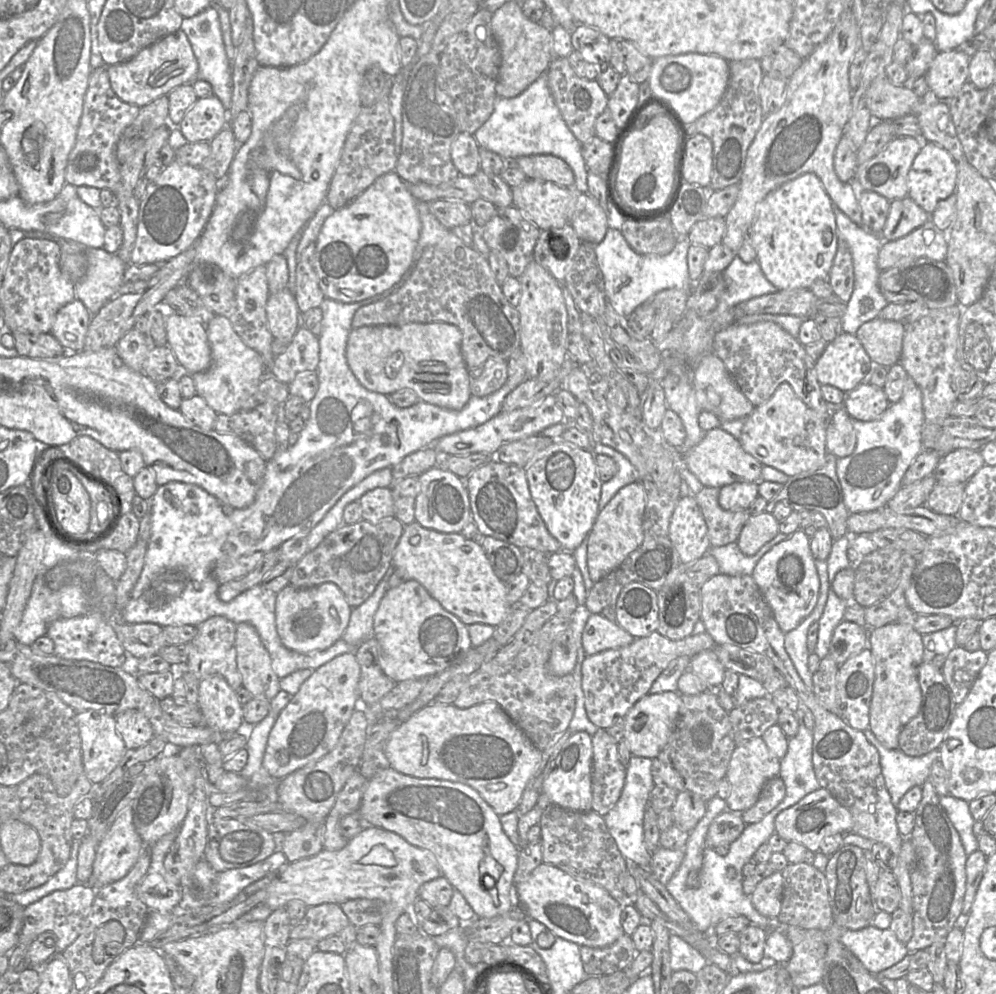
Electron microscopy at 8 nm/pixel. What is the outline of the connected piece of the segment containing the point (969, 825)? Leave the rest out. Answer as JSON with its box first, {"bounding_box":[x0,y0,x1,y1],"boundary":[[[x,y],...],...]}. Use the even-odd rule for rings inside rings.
{"bounding_box":[940,795,979,855],"boundary":[[[948,795],[940,796],[940,803],[959,833],[966,855],[977,851],[979,849],[978,837],[973,830],[976,821],[970,812],[969,802]]]}

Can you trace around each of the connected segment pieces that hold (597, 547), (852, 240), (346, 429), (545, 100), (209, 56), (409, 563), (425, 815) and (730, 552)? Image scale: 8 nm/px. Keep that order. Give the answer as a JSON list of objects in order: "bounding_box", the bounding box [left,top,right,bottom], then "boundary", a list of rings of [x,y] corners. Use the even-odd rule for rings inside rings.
[{"bounding_box":[587,481,646,583],"boundary":[[[641,481],[622,487],[596,518],[588,535],[587,566],[591,580],[596,583],[618,568],[626,557],[643,542],[643,518],[646,493]]]},{"bounding_box":[834,205,888,335],"boundary":[[[835,205],[834,213],[838,240],[843,240],[849,247],[854,267],[854,288],[846,305],[845,313],[841,318],[842,330],[854,335],[862,324],[878,317],[880,311],[888,304],[878,285],[881,271],[877,265],[878,254],[885,240],[880,234],[871,233],[857,225]]]},{"bounding_box":[121,288,518,679],"boundary":[[[392,288],[384,291],[381,294],[372,296],[370,298],[358,301],[358,302],[353,302],[353,303],[344,303],[336,300],[332,300],[329,298],[324,298],[324,300],[321,302],[321,305],[319,306],[322,310],[322,330],[321,333],[318,337],[319,340],[319,348],[320,348],[320,353],[319,353],[319,363],[318,367],[316,369],[317,377],[318,377],[318,390],[316,392],[316,395],[314,398],[310,401],[309,407],[310,407],[310,416],[308,420],[305,422],[305,427],[304,429],[299,433],[298,435],[298,441],[294,445],[289,445],[289,447],[285,451],[278,451],[275,453],[274,457],[267,461],[266,463],[266,472],[264,475],[264,479],[262,482],[262,485],[258,489],[255,500],[254,502],[247,508],[244,509],[234,509],[233,513],[231,515],[225,515],[222,511],[222,504],[221,502],[208,493],[206,490],[201,488],[198,485],[195,484],[189,484],[189,483],[184,483],[184,482],[179,482],[179,481],[172,481],[169,482],[165,485],[158,486],[157,491],[155,492],[153,498],[150,501],[150,513],[151,513],[151,535],[149,538],[149,541],[147,543],[147,552],[145,555],[145,560],[144,560],[144,566],[142,569],[142,572],[140,574],[140,577],[134,586],[130,598],[123,608],[121,612],[121,619],[125,623],[154,623],[158,624],[161,627],[165,626],[175,626],[175,625],[195,625],[197,626],[198,624],[204,622],[205,620],[209,619],[210,617],[213,616],[223,616],[235,624],[241,623],[241,622],[247,622],[251,624],[257,631],[264,647],[269,653],[269,656],[272,661],[272,667],[276,675],[278,676],[279,679],[282,679],[289,674],[302,670],[302,669],[312,669],[316,670],[320,666],[328,663],[331,661],[333,658],[344,654],[344,653],[349,653],[349,652],[354,652],[356,647],[353,647],[352,645],[346,643],[343,639],[339,639],[336,641],[332,646],[329,648],[322,650],[322,651],[317,651],[313,653],[307,653],[307,654],[302,654],[293,650],[290,650],[286,648],[277,633],[276,629],[276,619],[275,619],[275,606],[276,606],[276,596],[277,594],[274,593],[273,591],[270,591],[266,589],[263,585],[255,585],[252,588],[242,592],[240,595],[235,597],[233,600],[229,602],[223,602],[219,599],[217,595],[218,588],[220,584],[216,581],[216,579],[213,577],[212,571],[215,566],[215,564],[218,561],[234,561],[237,558],[245,555],[250,555],[253,554],[254,552],[269,552],[272,550],[276,550],[278,547],[280,547],[281,544],[283,544],[285,541],[288,539],[295,537],[295,536],[308,536],[310,531],[323,519],[323,517],[326,515],[326,513],[337,503],[337,501],[353,486],[357,485],[359,482],[361,482],[364,478],[372,474],[373,472],[383,469],[383,468],[392,468],[396,464],[402,461],[404,457],[407,455],[418,451],[420,449],[426,448],[428,446],[433,446],[433,444],[440,439],[443,436],[450,435],[456,432],[464,431],[467,429],[475,428],[477,426],[480,426],[484,424],[485,422],[489,421],[493,417],[495,417],[497,414],[499,414],[502,411],[502,404],[505,400],[505,398],[518,386],[515,384],[511,384],[511,382],[506,382],[498,391],[484,396],[484,397],[477,397],[477,396],[471,396],[468,403],[461,409],[461,410],[450,410],[446,408],[442,408],[433,404],[429,404],[424,401],[418,401],[416,404],[406,407],[406,408],[400,408],[395,406],[389,399],[389,396],[381,394],[381,393],[376,393],[372,392],[368,389],[366,389],[356,378],[354,373],[351,371],[347,359],[346,359],[346,345],[347,345],[347,340],[348,336],[351,332],[352,328],[352,319],[355,314],[355,312],[361,308],[362,306],[377,302],[387,296],[389,296],[392,293]],[[383,435],[387,435],[388,437],[388,443],[384,444],[382,441]]]},{"bounding_box":[473,71,588,193],"boundary":[[[547,71],[518,96],[512,98],[497,96],[491,116],[473,136],[481,148],[497,153],[507,161],[537,154],[557,156],[572,168],[575,189],[588,193],[588,169],[582,155],[582,143],[567,126],[551,95]]]},{"bounding_box":[180,6,233,111],"boundary":[[[209,6],[193,17],[183,17],[180,29],[186,34],[197,59],[199,67],[197,79],[210,83],[213,94],[228,111],[231,107],[233,91],[232,67],[226,54],[216,6]]]},{"bounding_box":[392,521,511,627],"boundary":[[[416,521],[405,525],[393,553],[392,566],[403,572],[407,580],[420,583],[445,610],[466,626],[481,623],[497,627],[511,607],[507,600],[507,584],[495,575],[482,545],[474,539],[465,538],[461,533],[438,532],[422,527]]]},{"bounding_box":[358,767,518,918],"boundary":[[[381,767],[365,786],[358,816],[364,824],[393,832],[409,844],[432,852],[444,876],[459,891],[479,918],[492,918],[516,907],[513,878],[518,863],[518,850],[502,829],[500,816],[469,785],[416,778]]]},{"bounding_box":[707,533,792,575],"boundary":[[[778,533],[771,541],[764,544],[760,550],[747,556],[739,549],[737,541],[730,544],[710,547],[707,553],[711,554],[719,564],[719,571],[725,575],[752,575],[758,561],[776,544],[788,540],[792,534]]]}]

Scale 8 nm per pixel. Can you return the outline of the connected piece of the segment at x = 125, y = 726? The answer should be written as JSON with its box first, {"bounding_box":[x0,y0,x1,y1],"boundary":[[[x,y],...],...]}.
{"bounding_box":[115,710,155,749],"boundary":[[[126,710],[115,718],[116,730],[127,749],[140,748],[155,736],[150,721],[138,710]]]}

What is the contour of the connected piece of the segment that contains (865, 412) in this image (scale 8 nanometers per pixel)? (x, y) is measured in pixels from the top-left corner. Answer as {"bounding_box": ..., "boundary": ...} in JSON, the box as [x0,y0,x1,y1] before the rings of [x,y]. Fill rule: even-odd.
{"bounding_box":[843,381,890,421],"boundary":[[[867,381],[846,393],[843,407],[852,419],[873,421],[882,416],[890,402],[883,388]]]}

